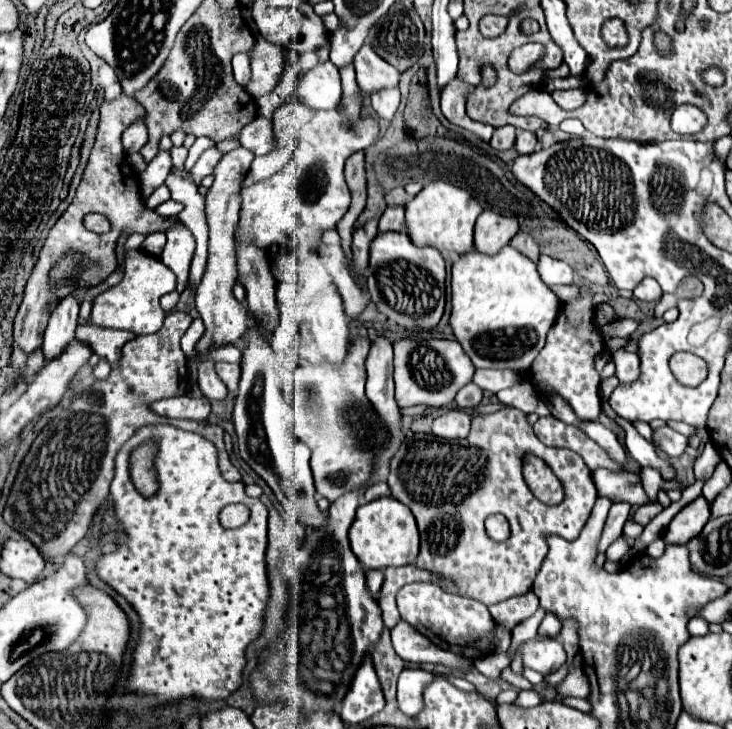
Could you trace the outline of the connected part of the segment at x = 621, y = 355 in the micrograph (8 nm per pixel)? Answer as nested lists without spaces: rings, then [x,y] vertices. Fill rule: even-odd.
[[[619,349],[613,353],[613,361],[617,365],[617,379],[619,383],[635,383],[639,377],[639,355],[627,353],[625,349]]]

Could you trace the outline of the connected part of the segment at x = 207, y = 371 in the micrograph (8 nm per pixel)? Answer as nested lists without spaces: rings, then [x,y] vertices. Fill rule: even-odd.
[[[235,149],[229,151],[215,167],[213,171],[213,185],[205,195],[205,215],[209,225],[209,259],[203,273],[201,283],[197,285],[197,311],[205,323],[205,335],[197,345],[199,355],[199,389],[207,399],[225,401],[227,387],[217,377],[213,365],[215,361],[207,359],[207,353],[221,343],[239,343],[245,327],[247,327],[247,315],[243,313],[241,303],[233,297],[233,285],[237,283],[237,269],[235,269],[235,231],[239,223],[239,211],[241,211],[241,187],[245,181],[245,175],[253,163],[255,155],[249,149]]]

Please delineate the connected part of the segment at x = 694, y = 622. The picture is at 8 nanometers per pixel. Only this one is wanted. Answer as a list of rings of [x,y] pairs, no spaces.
[[[693,617],[689,621],[687,629],[689,629],[691,635],[705,635],[705,633],[709,633],[709,623],[703,617]]]

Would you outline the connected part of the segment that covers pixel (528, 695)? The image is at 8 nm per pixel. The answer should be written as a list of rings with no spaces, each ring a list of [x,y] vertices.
[[[521,691],[521,693],[517,695],[517,699],[513,701],[513,705],[523,707],[523,709],[535,707],[535,705],[539,705],[539,703],[541,703],[541,697],[539,697],[539,693],[535,693],[535,691]]]

